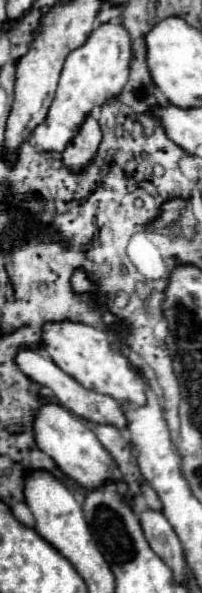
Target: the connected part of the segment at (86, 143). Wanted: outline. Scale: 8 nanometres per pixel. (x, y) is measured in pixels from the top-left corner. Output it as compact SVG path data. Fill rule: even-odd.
M89 116L85 120L85 124L81 126L77 138L71 140L71 144L65 148L63 152L63 164L79 174L85 170L85 166L89 166L93 162L93 158L97 156L97 148L101 144L101 128L99 124Z

